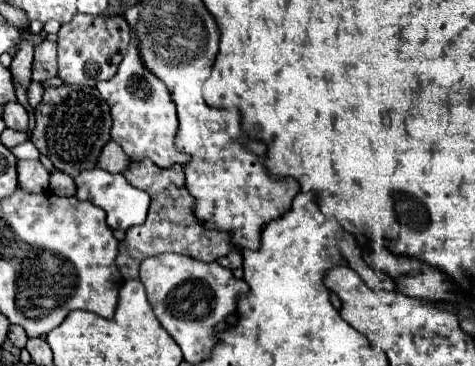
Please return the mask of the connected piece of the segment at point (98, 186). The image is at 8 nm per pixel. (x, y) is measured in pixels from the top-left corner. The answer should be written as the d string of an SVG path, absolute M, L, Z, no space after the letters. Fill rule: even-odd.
M101 168L83 170L75 178L75 184L77 184L75 196L79 200L89 200L91 204L103 208L107 212L107 224L113 230L129 230L131 226L139 226L145 222L147 210L151 206L151 196L147 196L147 192L131 186L123 174L111 174L111 172L101 170Z

